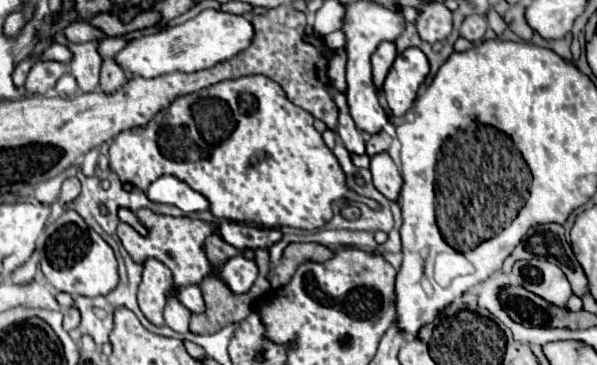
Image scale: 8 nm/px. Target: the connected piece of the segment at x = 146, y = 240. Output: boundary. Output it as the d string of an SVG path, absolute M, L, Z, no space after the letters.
M139 209L137 217L149 229L147 237L141 237L133 227L127 227L127 225L121 225L117 229L117 235L119 235L123 247L129 251L129 255L137 263L143 263L147 257L155 257L155 259L163 261L173 271L175 285L199 285L201 279L207 273L211 273L211 265L209 265L205 251L203 251L203 241L205 241L207 235L217 231L215 223L195 221L195 219L187 219L187 217L183 217L183 219L161 217L161 215L155 215L149 209Z

